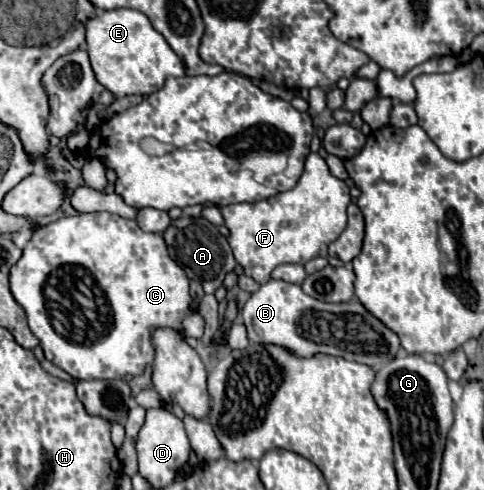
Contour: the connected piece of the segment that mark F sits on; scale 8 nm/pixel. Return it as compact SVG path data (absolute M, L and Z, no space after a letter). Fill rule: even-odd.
M309 154L305 160L305 172L299 178L297 186L287 192L279 192L267 200L253 202L253 204L229 204L221 208L221 214L225 218L225 226L229 228L227 242L233 250L235 260L243 266L245 276L251 276L257 284L265 284L271 280L273 268L293 262L293 264L305 264L311 258L327 256L327 246L345 230L347 226L347 206L351 202L349 188L343 180L331 176L325 160L319 154Z

